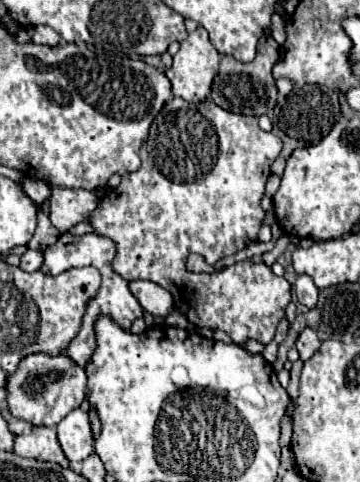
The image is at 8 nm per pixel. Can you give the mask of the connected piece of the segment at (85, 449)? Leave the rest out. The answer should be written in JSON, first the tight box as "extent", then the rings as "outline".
{"extent":[57,407,93,463],"outline":[[[79,407],[71,411],[59,425],[57,425],[57,437],[63,447],[65,457],[71,463],[83,461],[93,453],[93,433],[91,423],[87,415],[87,407]]]}

